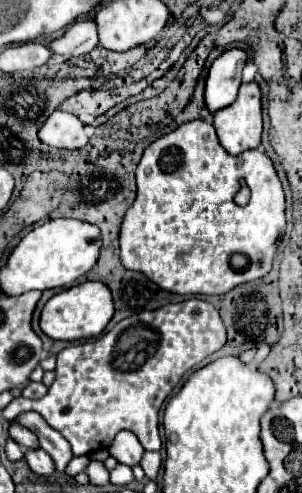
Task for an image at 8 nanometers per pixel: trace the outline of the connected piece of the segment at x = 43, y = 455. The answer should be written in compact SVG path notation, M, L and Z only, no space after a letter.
M37 448L37 450L27 450L27 452L25 452L25 458L27 458L31 470L37 472L37 474L51 476L51 474L55 472L55 462L53 462L51 456L49 456L45 450L41 450L41 448Z

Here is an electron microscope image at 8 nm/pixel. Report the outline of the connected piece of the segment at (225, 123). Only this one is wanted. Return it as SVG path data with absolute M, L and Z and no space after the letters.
M257 82L241 84L237 100L215 112L213 122L221 146L229 154L241 154L249 148L261 144L263 132L263 108L261 108L261 88Z

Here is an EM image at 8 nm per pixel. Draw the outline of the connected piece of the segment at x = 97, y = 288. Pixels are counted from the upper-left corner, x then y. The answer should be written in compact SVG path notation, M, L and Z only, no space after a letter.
M83 282L55 294L45 304L41 312L41 330L53 340L65 340L65 342L87 340L99 336L105 330L105 326L113 318L113 312L115 304L107 286L103 286L103 282Z

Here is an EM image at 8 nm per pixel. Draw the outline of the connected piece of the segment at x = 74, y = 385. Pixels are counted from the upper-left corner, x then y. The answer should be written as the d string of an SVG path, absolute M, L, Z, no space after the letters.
M185 300L179 304L167 304L157 310L143 310L117 322L109 332L103 336L67 346L57 354L57 368L55 368L55 382L49 386L47 396L39 400L27 400L23 396L13 398L3 410L3 418L13 420L17 414L35 410L39 412L45 422L61 432L63 438L69 440L73 454L91 454L95 450L105 450L121 430L131 430L145 450L161 450L159 438L159 408L169 398L173 388L179 384L183 374L199 364L209 354L217 352L227 342L225 324L217 312L217 308L205 300Z

